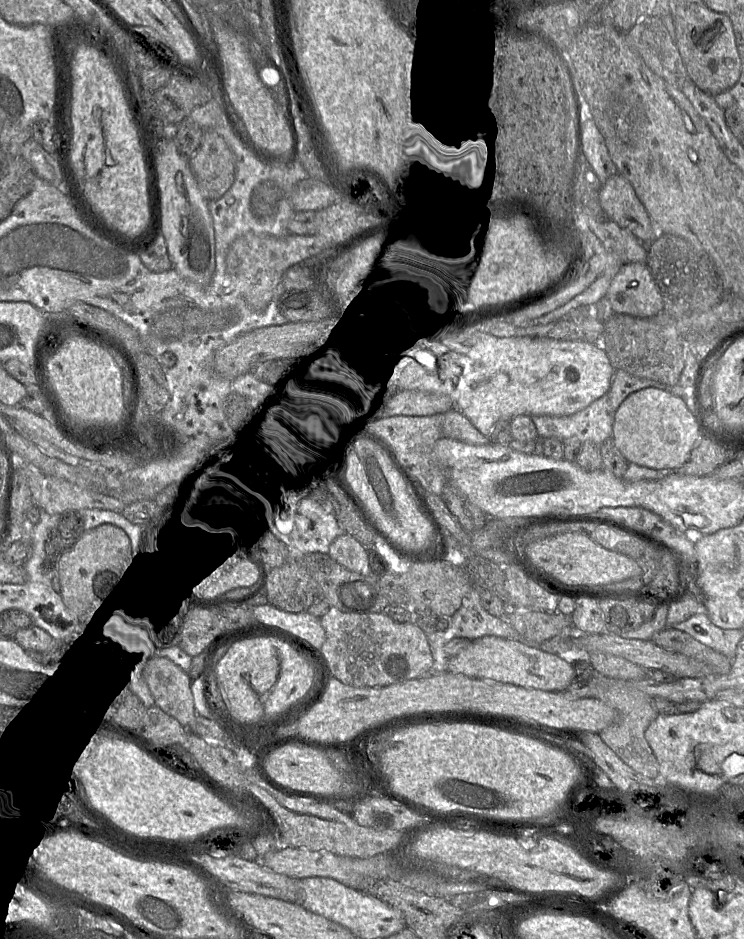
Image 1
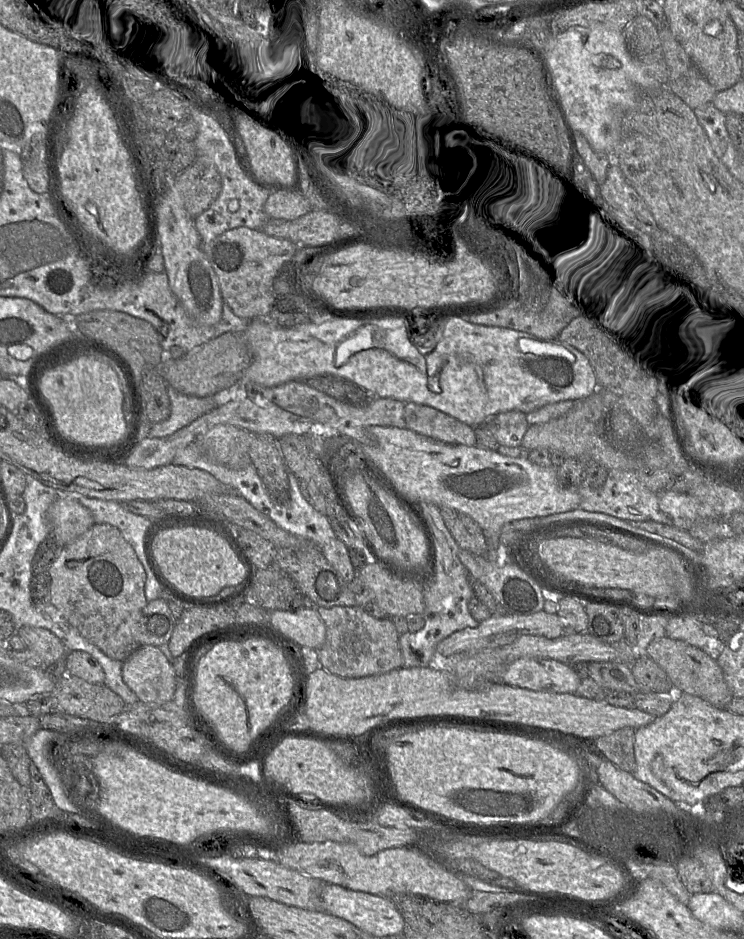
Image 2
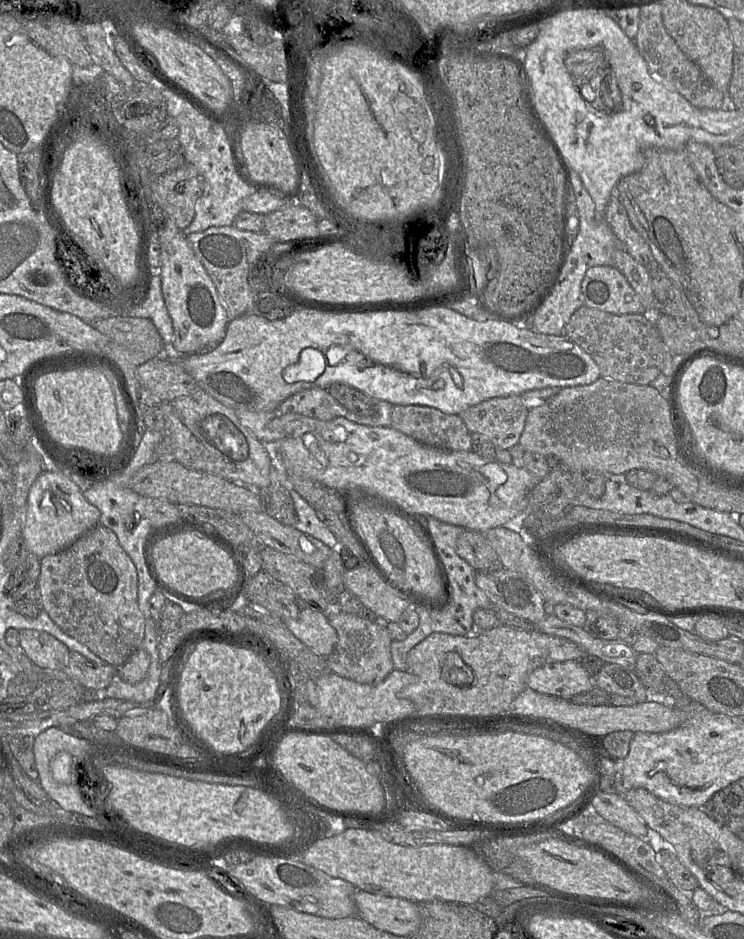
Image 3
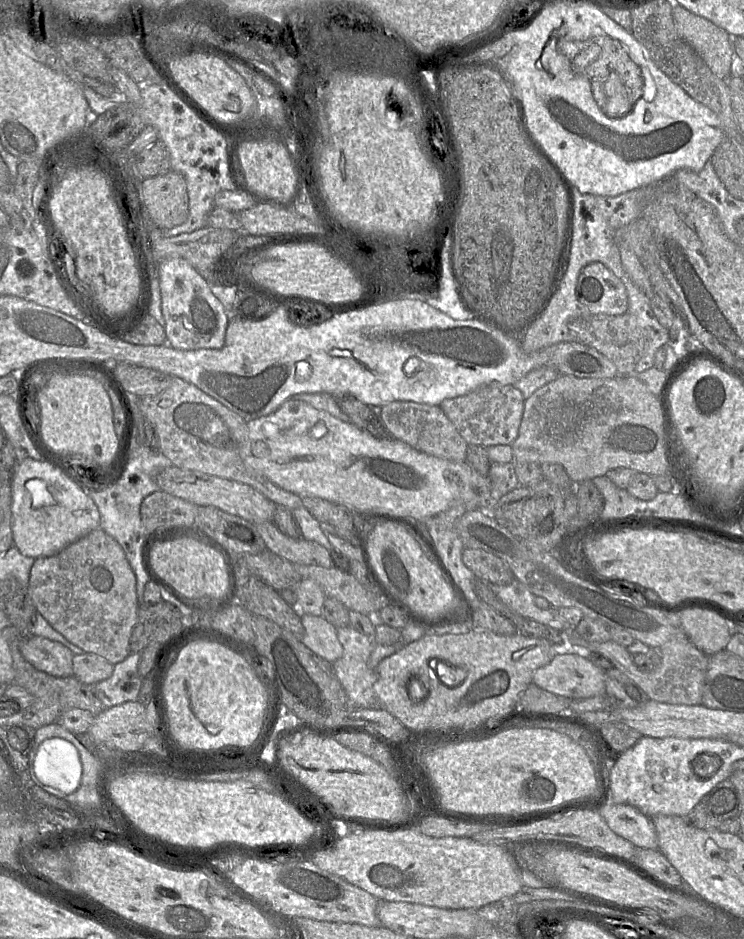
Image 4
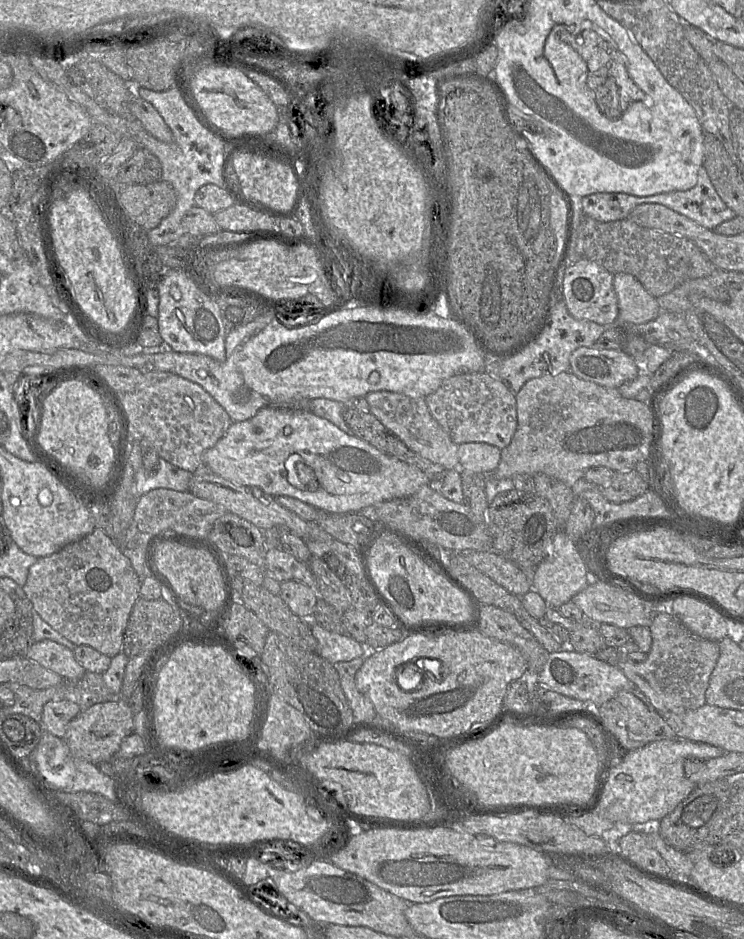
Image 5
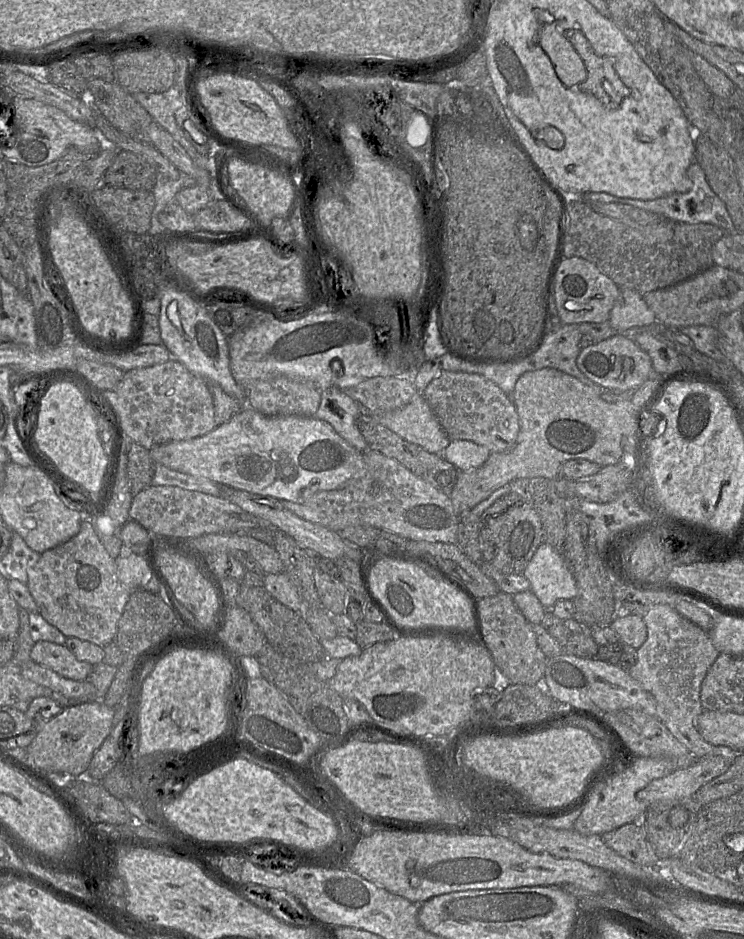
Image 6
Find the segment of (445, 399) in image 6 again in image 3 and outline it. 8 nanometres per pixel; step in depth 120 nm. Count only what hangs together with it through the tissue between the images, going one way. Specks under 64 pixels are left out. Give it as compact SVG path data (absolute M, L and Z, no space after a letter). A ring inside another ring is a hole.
M521 396L496 397L480 402L459 415L471 433L487 437L497 449L511 449L519 443L529 410L524 406Z

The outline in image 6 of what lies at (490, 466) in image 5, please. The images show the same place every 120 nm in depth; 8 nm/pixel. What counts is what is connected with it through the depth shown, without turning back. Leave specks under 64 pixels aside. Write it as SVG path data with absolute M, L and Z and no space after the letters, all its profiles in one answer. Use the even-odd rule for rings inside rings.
M451 440L442 451L435 453L453 464L459 471L466 471L482 466L489 458L490 450L469 440Z

